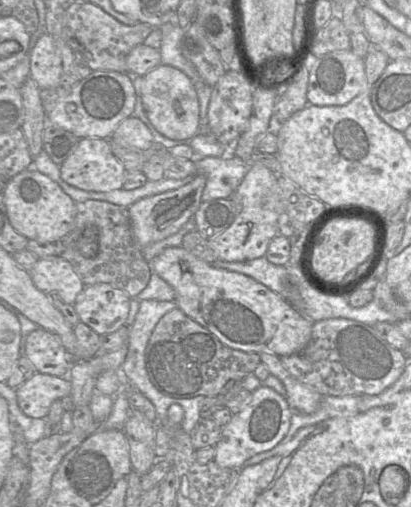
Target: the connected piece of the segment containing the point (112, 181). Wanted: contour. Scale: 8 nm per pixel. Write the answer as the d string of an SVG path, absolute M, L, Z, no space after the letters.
M81 138L73 153L60 165L60 176L67 184L85 190L109 192L123 188L126 169L113 154L110 141L103 138Z

